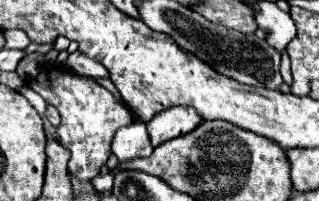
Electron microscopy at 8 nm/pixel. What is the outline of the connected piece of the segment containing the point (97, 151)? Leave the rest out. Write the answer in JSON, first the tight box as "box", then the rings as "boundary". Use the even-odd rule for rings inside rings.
{"box":[31,68,133,180],"boundary":[[[49,68],[41,72],[35,80],[31,80],[31,88],[39,92],[49,104],[53,104],[61,114],[57,138],[71,152],[69,172],[79,180],[95,178],[99,174],[99,168],[111,156],[111,140],[115,136],[115,130],[133,122],[129,110],[115,102],[113,94],[107,92],[103,86],[95,84],[93,78],[77,76],[67,70]]]}

